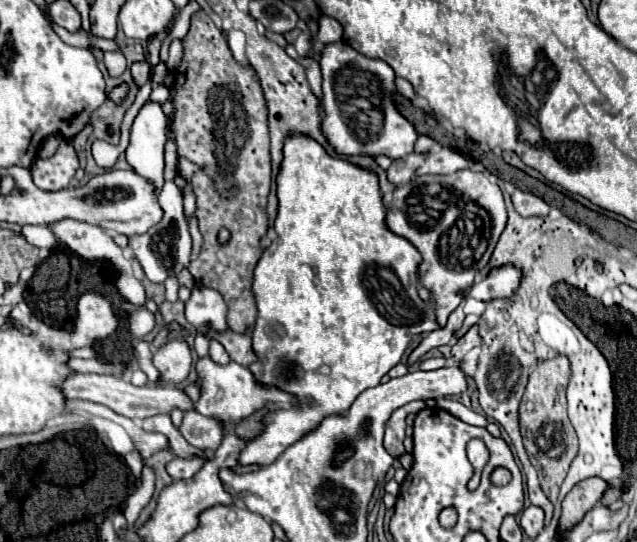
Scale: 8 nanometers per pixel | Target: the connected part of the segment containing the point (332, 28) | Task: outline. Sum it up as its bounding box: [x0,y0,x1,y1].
[317,16,343,44]

